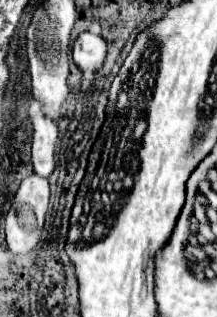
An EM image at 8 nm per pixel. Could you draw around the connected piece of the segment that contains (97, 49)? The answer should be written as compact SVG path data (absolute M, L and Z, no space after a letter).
M84 31L72 45L72 57L82 71L98 71L106 59L106 41L100 35Z

